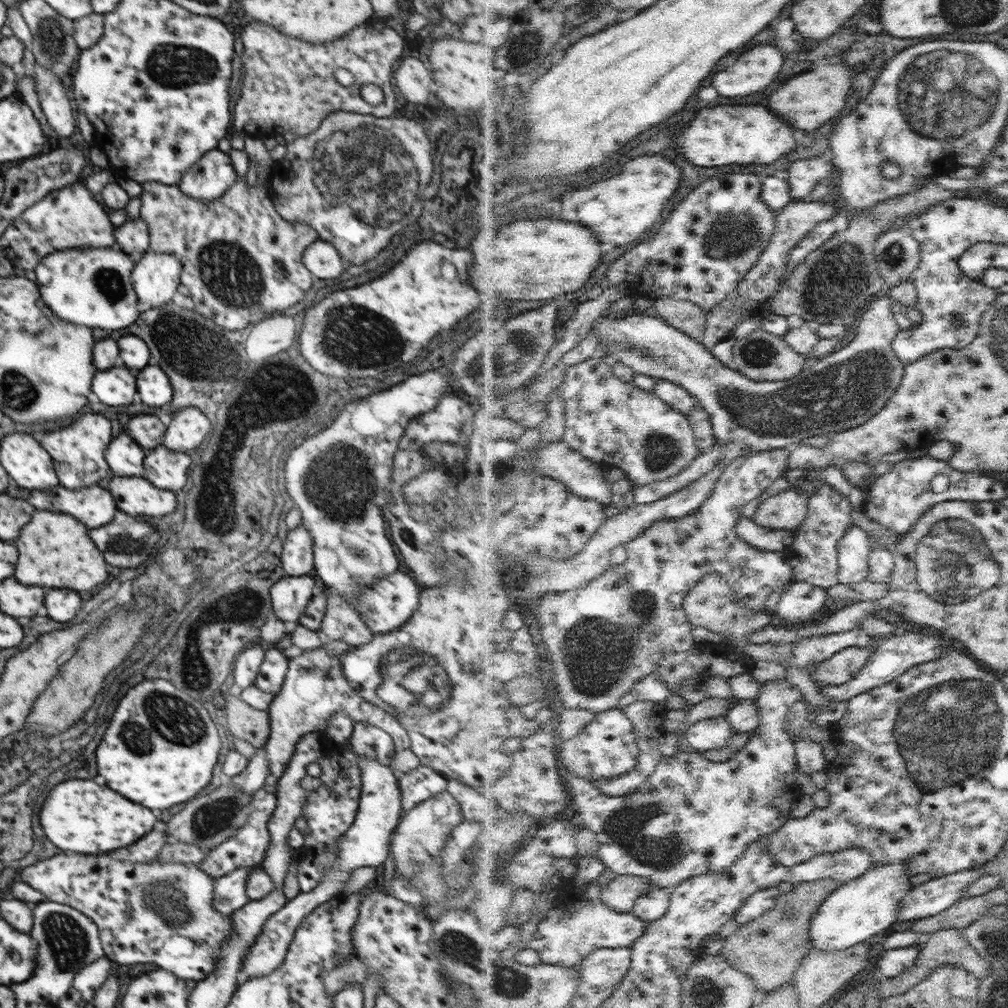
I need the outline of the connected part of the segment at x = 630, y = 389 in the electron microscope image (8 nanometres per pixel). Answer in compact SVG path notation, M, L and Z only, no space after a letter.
M602 354L582 364L568 366L559 391L567 404L567 431L564 441L589 460L601 462L607 467L618 466L629 475L636 488L682 474L701 454L690 415L668 405L657 391L644 390L635 381L626 382L616 376L614 364L610 364Z

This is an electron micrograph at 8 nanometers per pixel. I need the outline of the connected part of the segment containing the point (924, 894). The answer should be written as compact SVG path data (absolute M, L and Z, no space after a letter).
M985 864L954 874L941 876L914 887L904 900L899 922L924 919L952 907L963 896L964 889L985 874Z

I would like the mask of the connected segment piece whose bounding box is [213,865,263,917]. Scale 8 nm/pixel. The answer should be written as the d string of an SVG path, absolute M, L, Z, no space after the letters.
M261 865L240 867L214 881L213 907L224 917L231 917L235 910L250 901L246 894L245 882L247 876L256 869L263 871Z

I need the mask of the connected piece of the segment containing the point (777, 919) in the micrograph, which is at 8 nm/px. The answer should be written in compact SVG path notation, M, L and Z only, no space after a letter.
M826 878L794 885L789 893L780 895L772 911L754 921L740 925L737 931L725 939L722 953L728 956L742 972L749 973L763 992L772 992L788 985L806 955L814 948L811 932L816 914L824 901L840 884L835 878Z

